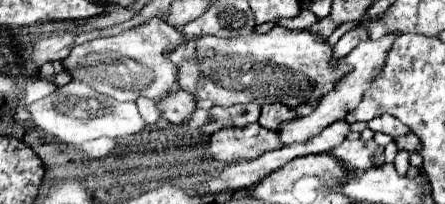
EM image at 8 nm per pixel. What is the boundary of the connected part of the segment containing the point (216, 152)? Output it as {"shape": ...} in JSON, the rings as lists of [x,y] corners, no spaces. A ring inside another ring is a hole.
{"shape":[[[259,123],[243,129],[221,129],[205,141],[205,149],[213,161],[231,163],[235,159],[255,159],[265,151],[279,149],[281,141],[275,131]]]}

